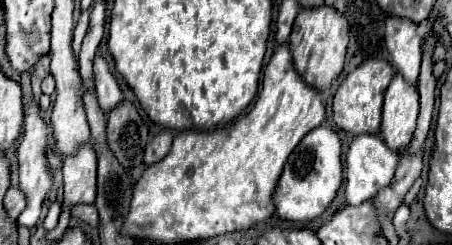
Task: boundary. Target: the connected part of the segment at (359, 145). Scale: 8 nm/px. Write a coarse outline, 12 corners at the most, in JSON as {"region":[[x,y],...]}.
{"region":[[358,134],[346,152],[348,204],[386,188],[400,152],[380,134]]}

